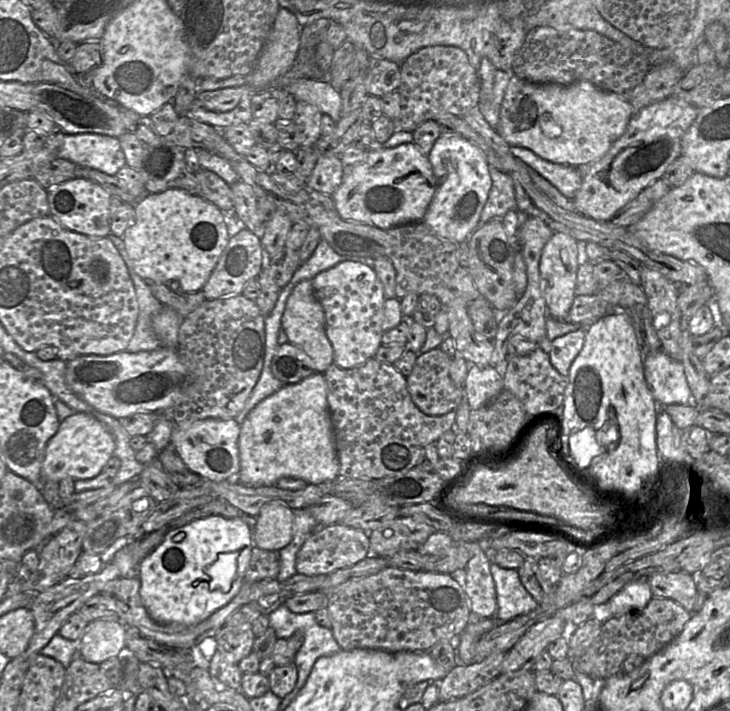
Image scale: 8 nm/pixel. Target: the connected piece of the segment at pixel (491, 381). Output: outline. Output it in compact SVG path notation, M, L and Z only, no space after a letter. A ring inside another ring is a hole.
M470 364L463 394L471 410L483 407L503 389L503 377L493 366Z

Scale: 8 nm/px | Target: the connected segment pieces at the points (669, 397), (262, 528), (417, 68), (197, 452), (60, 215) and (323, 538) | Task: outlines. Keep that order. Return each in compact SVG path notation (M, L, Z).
M655 351L645 357L643 366L645 380L658 404L696 406L681 362Z
M272 500L260 510L253 530L254 546L267 551L285 548L293 537L294 511L281 500Z
M455 46L424 47L400 64L400 95L398 117L393 120L395 130L413 132L427 120L440 119L445 114L464 118L480 101L480 79L466 53Z
M208 418L192 423L187 428L175 427L170 447L181 457L188 469L201 478L221 482L235 478L240 471L239 435L241 425L236 420Z
M74 178L47 189L50 215L67 230L91 238L109 236L111 194L96 182Z
M335 523L315 531L303 544L296 557L298 574L308 577L328 575L336 570L351 567L371 555L369 534Z

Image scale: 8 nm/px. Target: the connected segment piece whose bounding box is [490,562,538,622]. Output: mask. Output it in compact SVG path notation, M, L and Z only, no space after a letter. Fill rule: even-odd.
M491 562L497 597L496 620L507 622L533 611L538 603L523 586L517 569L505 569Z

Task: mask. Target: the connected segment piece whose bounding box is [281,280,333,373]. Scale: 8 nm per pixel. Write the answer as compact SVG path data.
M304 280L292 290L286 301L281 327L289 343L299 347L312 359L316 372L324 373L333 363L333 347L326 335L324 310L315 296L312 280Z

